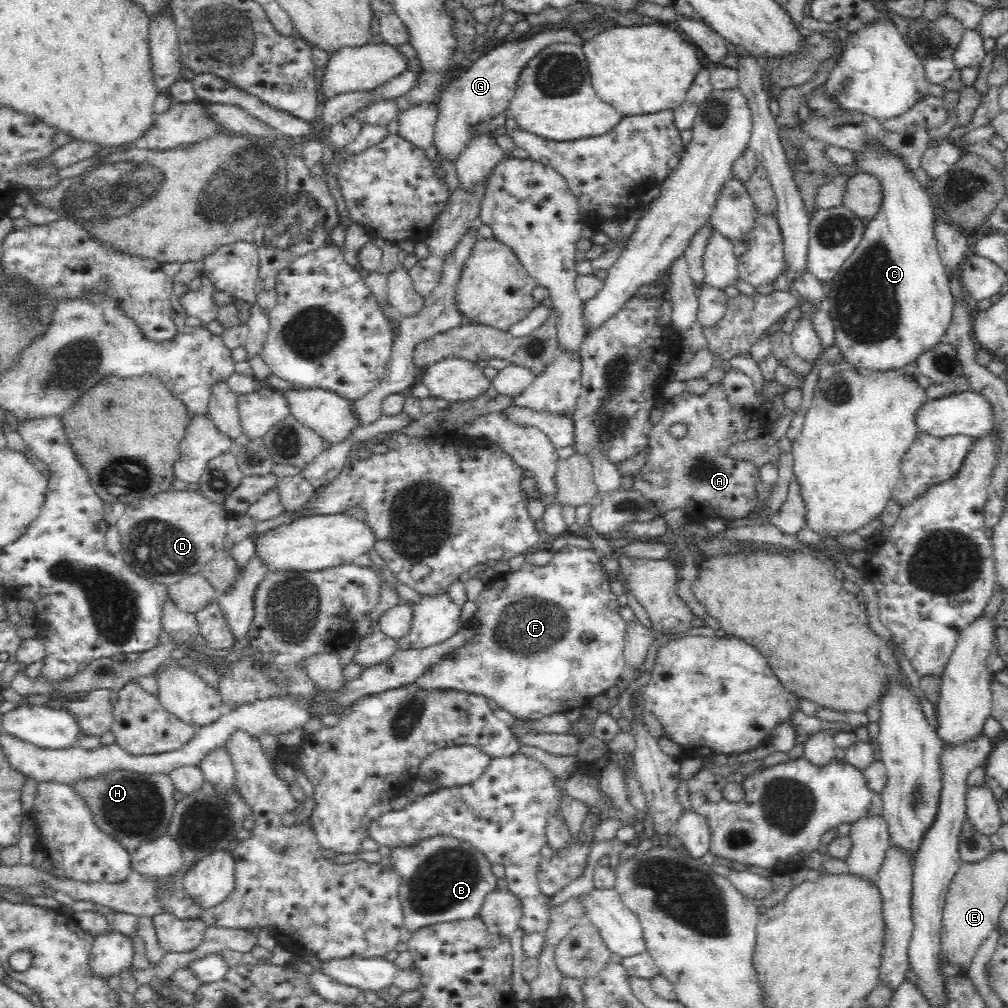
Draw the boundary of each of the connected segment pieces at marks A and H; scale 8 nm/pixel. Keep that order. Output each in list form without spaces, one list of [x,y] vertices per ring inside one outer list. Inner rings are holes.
[[[722,384],[712,385],[703,395],[692,394],[689,390],[667,400],[661,420],[653,425],[649,434],[651,453],[644,466],[633,475],[633,486],[642,491],[644,497],[654,501],[656,509],[668,512],[684,508],[688,514],[718,516],[722,519],[744,518],[760,505],[756,483],[759,482],[760,469],[746,460],[734,460],[726,456],[726,450],[742,440],[754,440],[763,432],[765,424],[759,411],[738,411],[726,399]],[[672,424],[684,424],[686,436],[674,438],[670,434]]]
[[[113,769],[96,777],[72,780],[68,785],[82,797],[94,817],[96,826],[120,843],[130,855],[144,843],[152,843],[169,832],[176,804],[174,800],[176,786],[169,774]]]

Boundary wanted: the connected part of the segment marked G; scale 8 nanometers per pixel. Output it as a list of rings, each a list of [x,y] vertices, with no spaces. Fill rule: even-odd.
[[[573,27],[564,30],[546,30],[530,36],[528,40],[504,42],[504,44],[498,42],[487,47],[486,52],[478,60],[471,62],[456,80],[452,80],[441,90],[440,98],[436,102],[439,113],[433,134],[433,145],[439,152],[439,158],[454,162],[474,136],[473,126],[507,111],[509,102],[517,90],[520,74],[532,58],[536,58],[540,52],[548,48],[555,47],[556,44],[583,47],[586,42],[578,36],[578,33]]]

